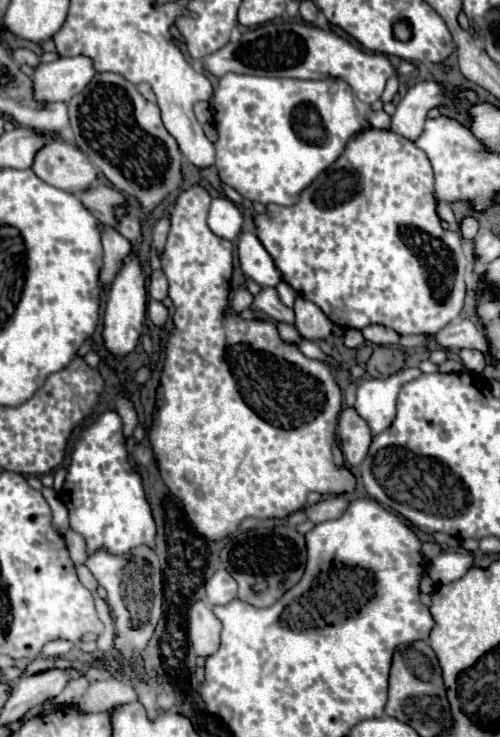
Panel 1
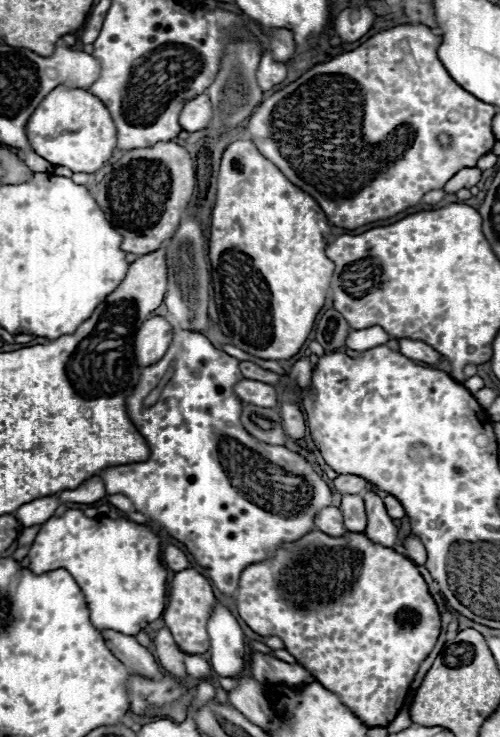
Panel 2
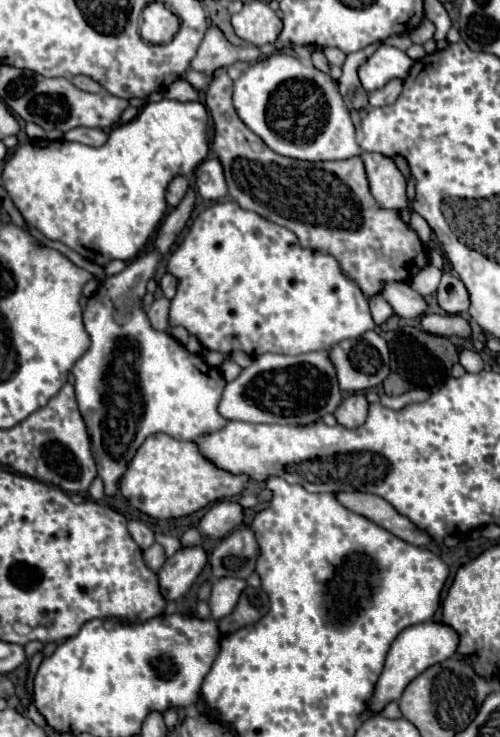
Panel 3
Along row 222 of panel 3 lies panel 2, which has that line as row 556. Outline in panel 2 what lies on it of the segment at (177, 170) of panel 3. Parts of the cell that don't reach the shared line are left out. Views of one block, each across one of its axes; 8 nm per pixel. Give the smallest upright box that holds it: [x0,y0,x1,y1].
[30,510,166,636]

